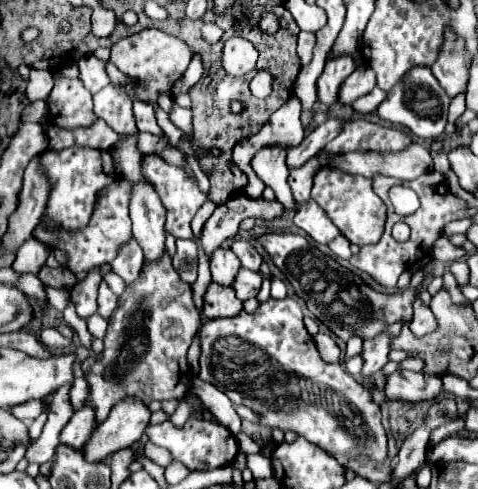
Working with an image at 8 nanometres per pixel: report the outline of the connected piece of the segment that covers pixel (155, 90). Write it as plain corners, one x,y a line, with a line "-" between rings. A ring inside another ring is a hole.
147,28
147,30
141,30
139,34
127,36
117,44
113,44
111,48
111,62
125,74
135,76
143,82
143,90
139,90
139,96
137,96
143,102
157,102
159,92
169,94
171,84
183,76
191,58
193,58
191,50
185,42
155,28

